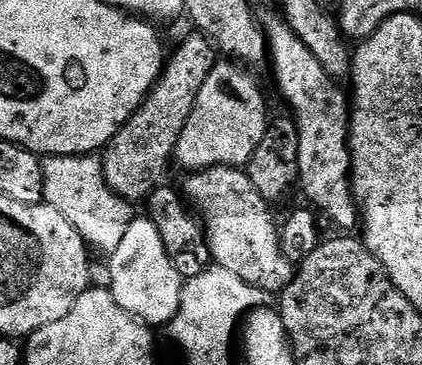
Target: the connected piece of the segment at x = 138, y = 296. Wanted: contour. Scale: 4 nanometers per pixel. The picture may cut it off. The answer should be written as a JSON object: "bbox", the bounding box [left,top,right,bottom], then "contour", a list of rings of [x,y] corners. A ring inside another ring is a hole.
{"bbox":[108,217,184,326],"contour":[[[136,217],[130,224],[128,234],[124,235],[121,254],[130,260],[124,269],[114,269],[110,273],[108,288],[118,301],[118,306],[131,317],[147,326],[169,326],[170,320],[176,315],[184,278],[168,256],[163,240],[160,238],[156,225],[148,217]]]}

